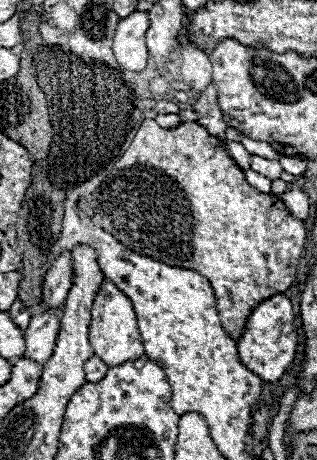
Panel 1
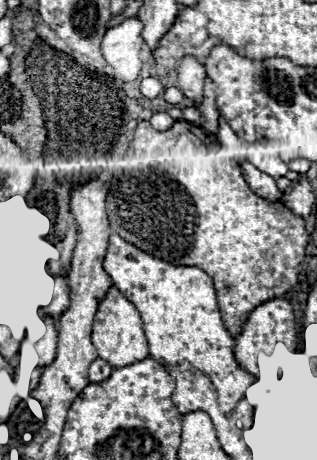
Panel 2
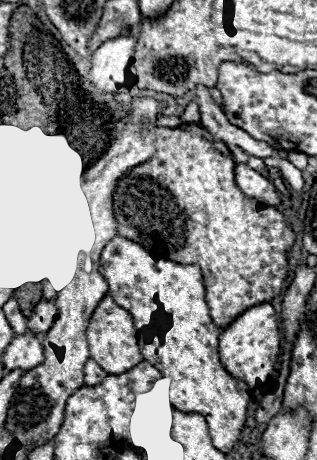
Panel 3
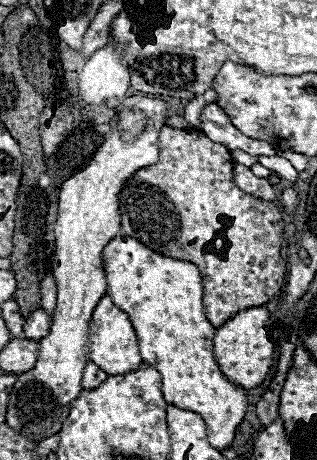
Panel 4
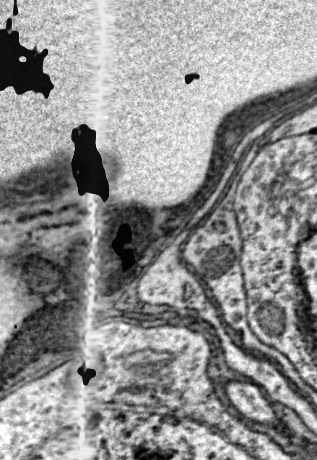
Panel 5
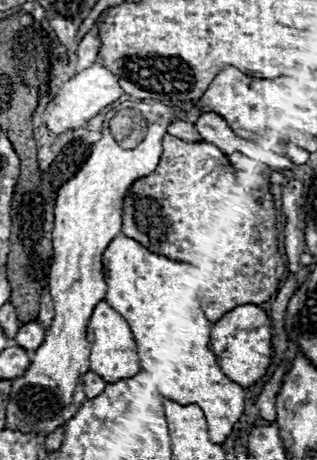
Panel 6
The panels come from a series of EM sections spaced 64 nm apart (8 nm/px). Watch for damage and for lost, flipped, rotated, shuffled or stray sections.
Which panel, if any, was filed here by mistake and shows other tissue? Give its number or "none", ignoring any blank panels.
5

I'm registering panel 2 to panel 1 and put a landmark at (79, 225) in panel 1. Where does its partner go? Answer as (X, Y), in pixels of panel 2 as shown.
(84, 225)

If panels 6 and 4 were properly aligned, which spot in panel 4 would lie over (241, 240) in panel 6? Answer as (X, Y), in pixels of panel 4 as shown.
(240, 244)

